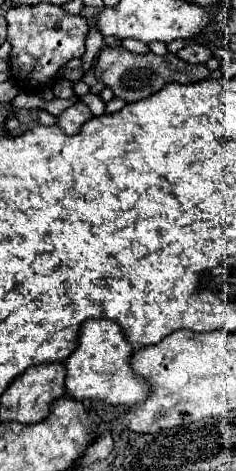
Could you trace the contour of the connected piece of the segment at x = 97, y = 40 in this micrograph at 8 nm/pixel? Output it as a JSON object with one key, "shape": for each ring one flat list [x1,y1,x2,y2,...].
{"shape":[[90,27,88,37,86,37,86,53,84,53,84,57,82,57,82,69,84,69,84,71,90,69,94,57,96,57,98,51,102,49,102,45,104,45,102,33,98,33,98,27]]}

